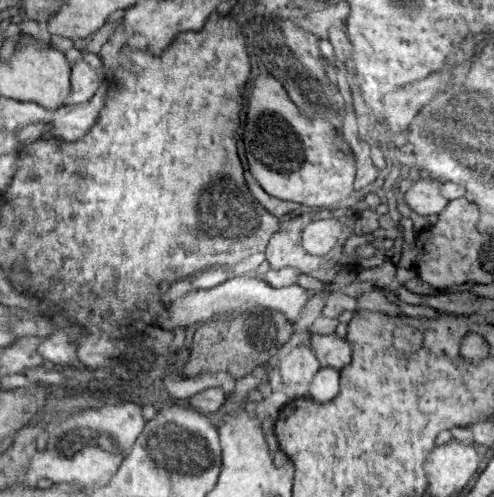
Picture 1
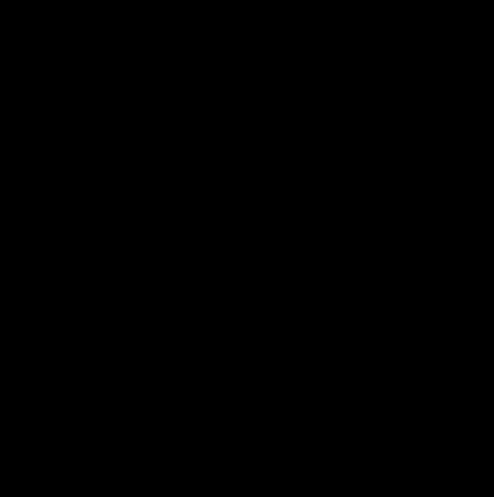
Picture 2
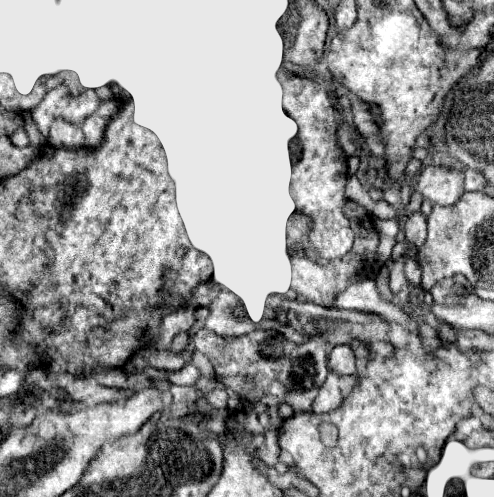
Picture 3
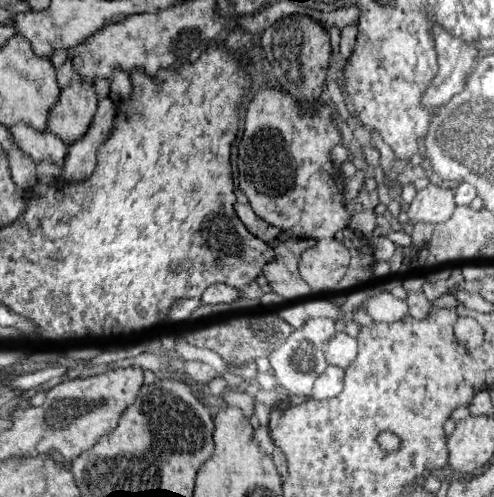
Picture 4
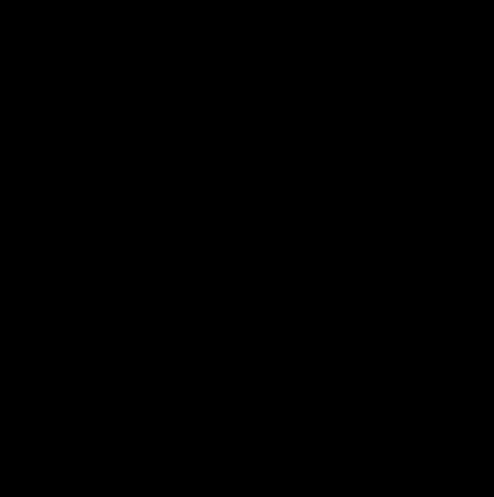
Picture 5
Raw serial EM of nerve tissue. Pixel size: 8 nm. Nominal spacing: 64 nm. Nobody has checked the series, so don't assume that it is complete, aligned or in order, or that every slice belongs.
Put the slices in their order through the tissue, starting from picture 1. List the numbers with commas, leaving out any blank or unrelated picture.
1, 4, 3

